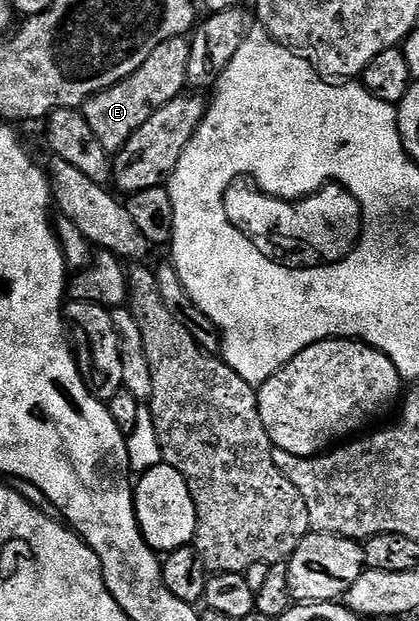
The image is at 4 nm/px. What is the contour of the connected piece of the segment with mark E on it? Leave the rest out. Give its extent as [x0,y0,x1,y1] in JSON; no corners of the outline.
[83,38,188,151]

